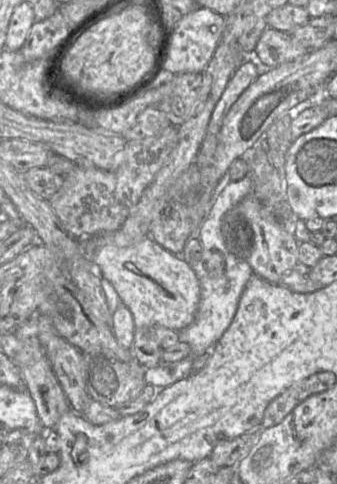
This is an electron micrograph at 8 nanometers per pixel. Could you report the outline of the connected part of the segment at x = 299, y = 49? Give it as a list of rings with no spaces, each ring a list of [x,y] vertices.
[[[266,28],[256,44],[253,54],[269,68],[294,61],[310,50],[296,42],[290,33]]]

